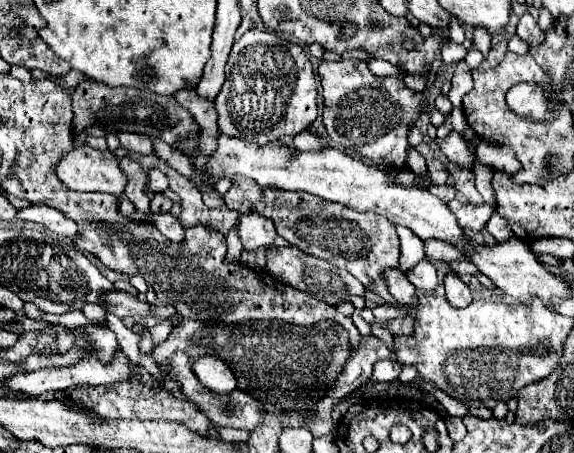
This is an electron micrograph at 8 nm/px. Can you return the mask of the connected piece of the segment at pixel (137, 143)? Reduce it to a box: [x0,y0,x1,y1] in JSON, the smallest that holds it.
[117,132,151,154]

